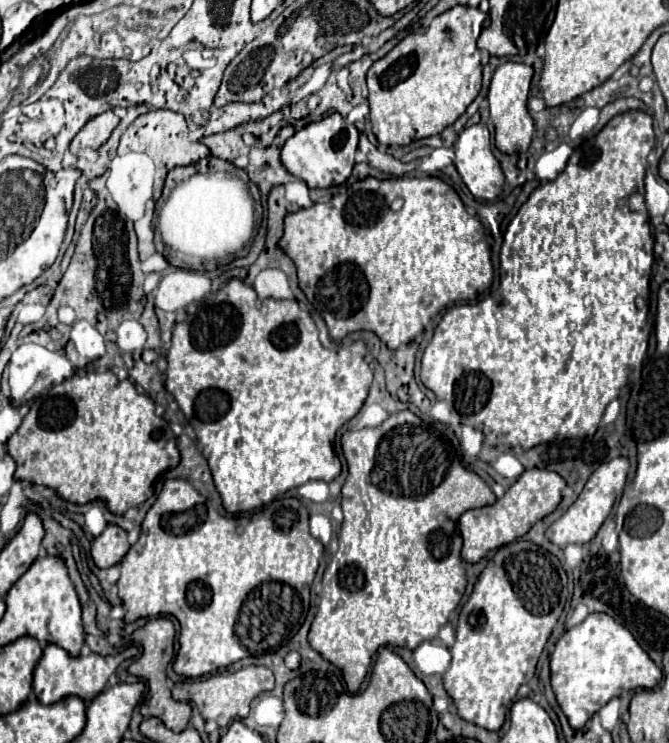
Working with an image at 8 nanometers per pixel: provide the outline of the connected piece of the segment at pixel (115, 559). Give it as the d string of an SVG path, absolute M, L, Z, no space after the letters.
M108 525L102 535L98 535L92 543L92 559L100 569L108 569L122 561L128 553L130 543L126 539L126 531L118 525Z

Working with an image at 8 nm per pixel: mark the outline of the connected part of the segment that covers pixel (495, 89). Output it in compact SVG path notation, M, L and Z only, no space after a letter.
M506 61L492 75L492 83L490 83L490 91L488 91L490 119L496 129L496 147L502 153L508 153L508 155L524 153L530 147L532 135L536 131L534 121L526 109L530 81L532 81L532 67L526 63L514 63L514 61Z

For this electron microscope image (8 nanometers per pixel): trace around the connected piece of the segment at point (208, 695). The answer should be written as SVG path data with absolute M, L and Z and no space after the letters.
M250 665L244 667L236 673L214 673L206 679L200 679L196 683L178 683L172 691L172 697L178 701L188 701L194 703L200 711L200 715L206 721L216 721L218 727L228 727L236 719L244 719L250 713L250 705L256 697L270 693L274 689L274 675L270 669L260 667L260 665Z

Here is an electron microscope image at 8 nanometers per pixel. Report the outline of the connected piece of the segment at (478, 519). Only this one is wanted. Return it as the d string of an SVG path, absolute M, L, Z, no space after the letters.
M528 469L506 491L506 495L502 499L498 499L494 505L486 505L486 507L480 507L480 509L466 511L458 521L462 539L464 539L462 559L466 559L468 563L478 563L490 551L496 551L498 547L508 545L508 543L516 541L518 537L526 535L528 529L536 521L550 515L558 507L558 503L562 501L562 489L564 487L566 487L566 481L556 471Z

